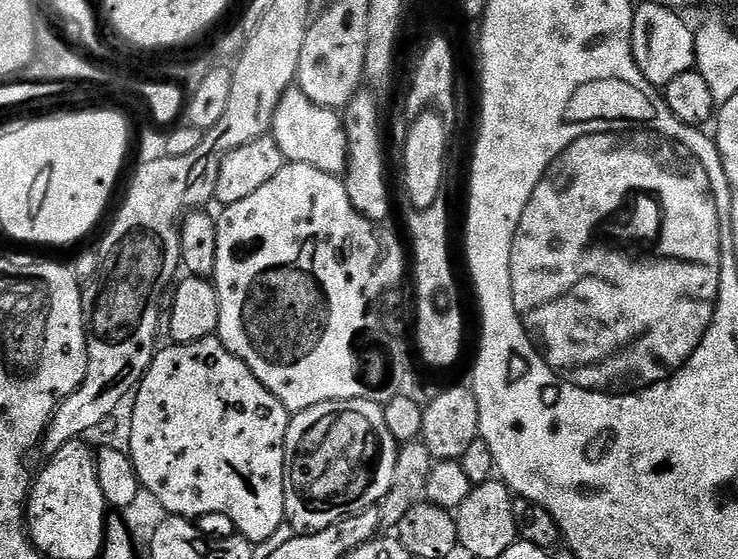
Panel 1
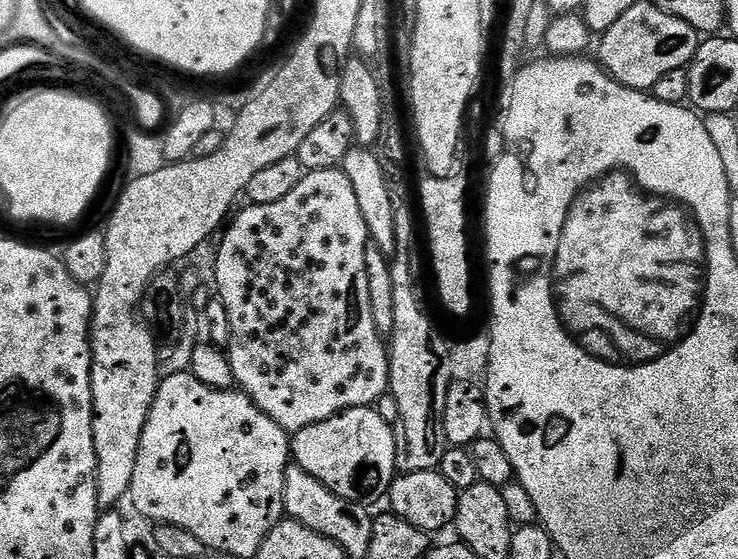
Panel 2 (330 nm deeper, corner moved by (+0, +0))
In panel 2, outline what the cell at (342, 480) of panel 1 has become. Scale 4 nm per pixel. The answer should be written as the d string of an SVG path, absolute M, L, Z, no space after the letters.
M372 406L347 408L314 426L306 426L291 437L290 456L295 467L306 470L310 478L318 478L334 494L365 506L371 505L371 500L383 501L398 475L393 425L387 424Z

